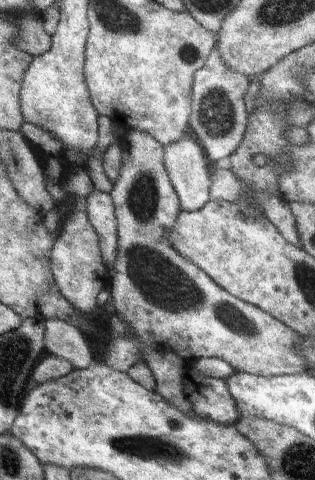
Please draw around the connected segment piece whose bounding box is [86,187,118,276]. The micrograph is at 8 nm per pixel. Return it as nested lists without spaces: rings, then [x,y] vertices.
[[[94,187],[87,198],[87,212],[89,221],[99,236],[99,249],[109,274],[113,273],[116,258],[117,222],[113,200],[109,194]]]

